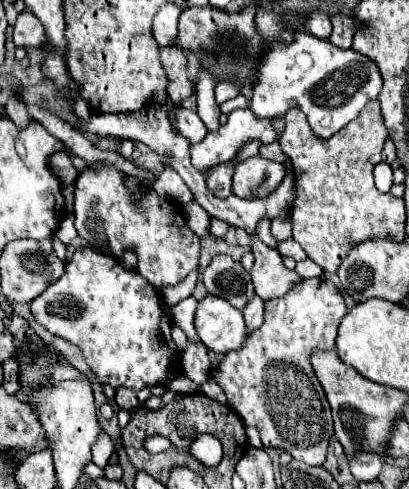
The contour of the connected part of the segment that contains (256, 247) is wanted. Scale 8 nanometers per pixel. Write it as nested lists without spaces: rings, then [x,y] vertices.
[[[258,238],[252,240],[252,254],[256,262],[250,270],[250,276],[254,290],[262,300],[284,296],[300,280],[294,270],[284,268],[280,254],[262,244]]]

